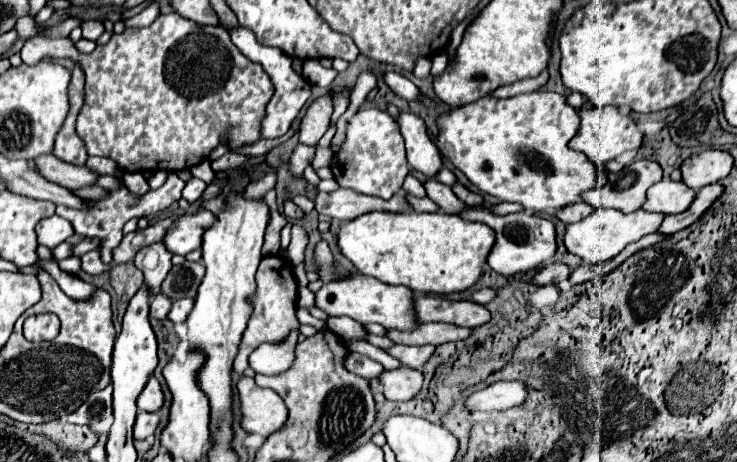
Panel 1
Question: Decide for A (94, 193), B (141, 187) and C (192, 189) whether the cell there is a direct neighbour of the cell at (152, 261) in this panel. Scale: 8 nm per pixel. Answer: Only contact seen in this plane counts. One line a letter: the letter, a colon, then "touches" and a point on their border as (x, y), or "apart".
A: apart
B: apart
C: apart

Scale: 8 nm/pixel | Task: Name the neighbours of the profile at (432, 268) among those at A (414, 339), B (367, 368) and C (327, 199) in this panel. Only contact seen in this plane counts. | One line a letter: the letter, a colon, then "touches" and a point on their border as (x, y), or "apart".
A: apart
B: apart
C: touches (379, 210)

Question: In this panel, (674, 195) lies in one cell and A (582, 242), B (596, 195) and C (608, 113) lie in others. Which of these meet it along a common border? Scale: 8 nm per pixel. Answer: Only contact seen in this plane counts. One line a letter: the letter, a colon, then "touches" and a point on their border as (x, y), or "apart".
A: touches (653, 211)
B: touches (647, 192)
C: apart

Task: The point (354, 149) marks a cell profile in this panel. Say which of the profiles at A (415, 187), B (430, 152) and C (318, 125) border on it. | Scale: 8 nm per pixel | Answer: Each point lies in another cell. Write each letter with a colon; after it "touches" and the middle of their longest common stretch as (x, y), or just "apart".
A: touches (403, 182)
B: touches (403, 142)
C: apart

